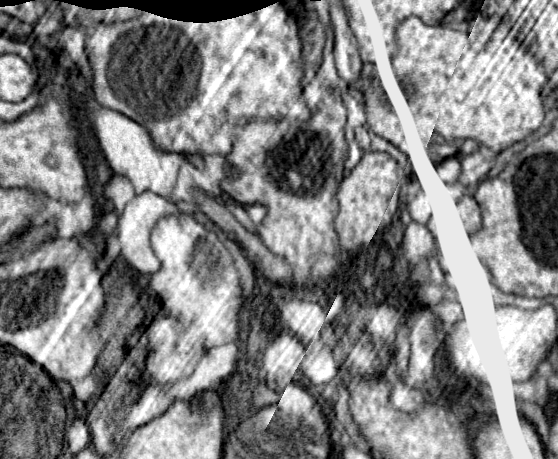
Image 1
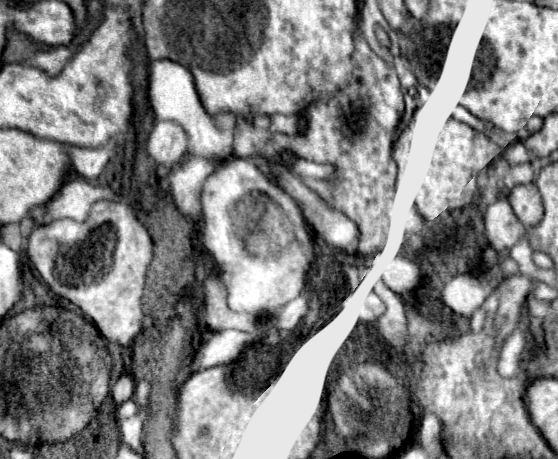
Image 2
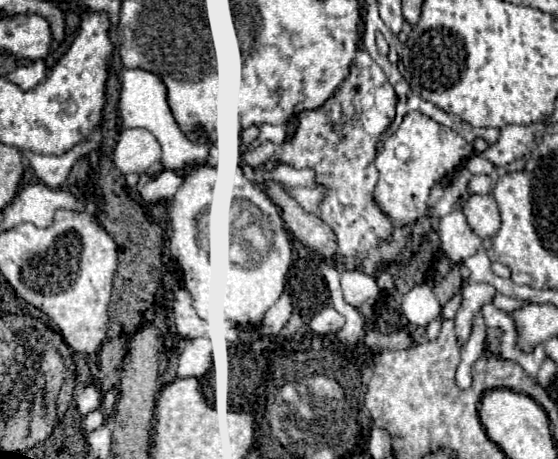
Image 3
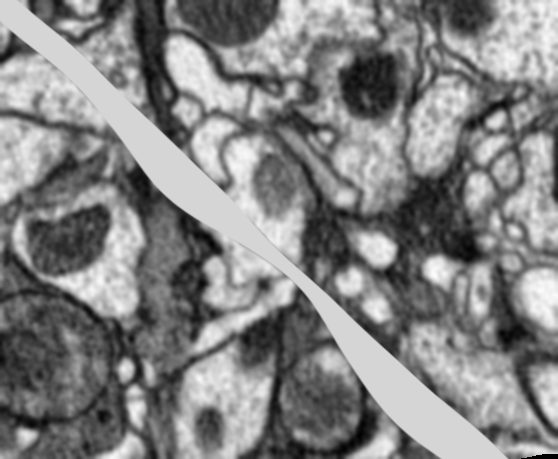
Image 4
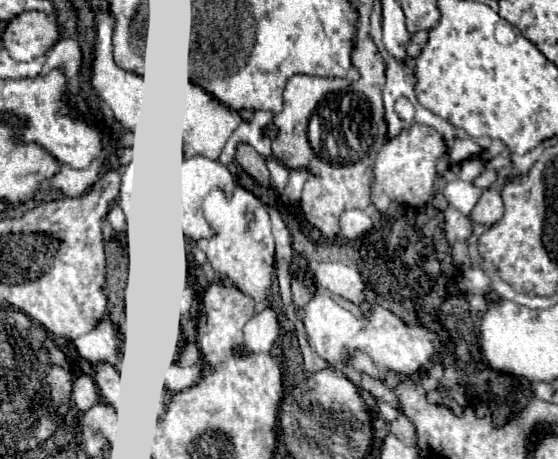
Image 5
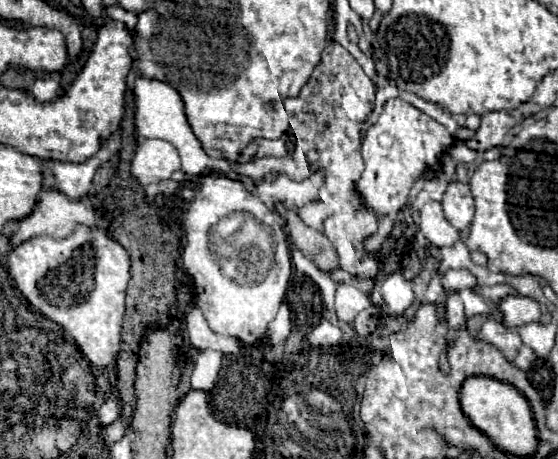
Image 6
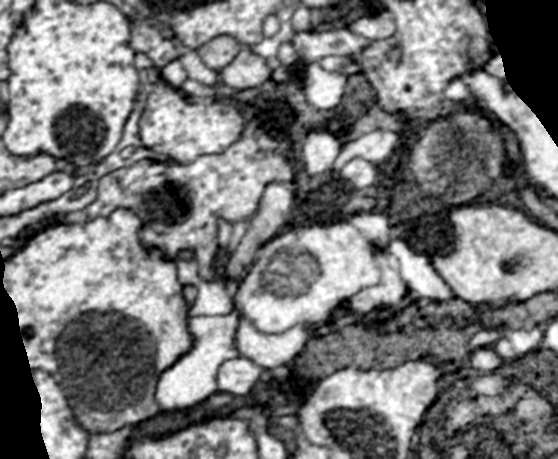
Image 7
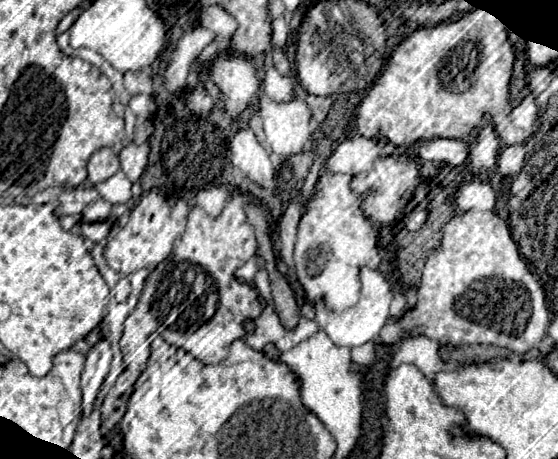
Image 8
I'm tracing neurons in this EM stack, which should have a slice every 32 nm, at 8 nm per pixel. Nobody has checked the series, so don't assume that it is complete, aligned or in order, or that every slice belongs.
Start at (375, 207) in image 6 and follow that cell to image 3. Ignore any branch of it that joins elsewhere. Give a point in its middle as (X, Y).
(421, 153)

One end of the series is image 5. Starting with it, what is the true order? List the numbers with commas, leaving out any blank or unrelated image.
5, 8, 1, 4, 7, 2, 3, 6

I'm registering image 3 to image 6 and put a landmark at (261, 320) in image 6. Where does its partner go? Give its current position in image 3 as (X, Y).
(262, 306)

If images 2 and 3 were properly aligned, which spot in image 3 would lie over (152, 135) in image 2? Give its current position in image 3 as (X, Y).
(120, 145)

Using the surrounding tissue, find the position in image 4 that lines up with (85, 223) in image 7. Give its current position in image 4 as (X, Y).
(373, 0)

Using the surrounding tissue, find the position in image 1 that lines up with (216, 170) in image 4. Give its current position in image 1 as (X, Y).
(145, 256)

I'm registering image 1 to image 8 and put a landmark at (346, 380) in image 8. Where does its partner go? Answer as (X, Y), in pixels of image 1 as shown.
(123, 162)

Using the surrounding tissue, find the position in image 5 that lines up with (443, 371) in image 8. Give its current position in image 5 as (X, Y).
(48, 174)

